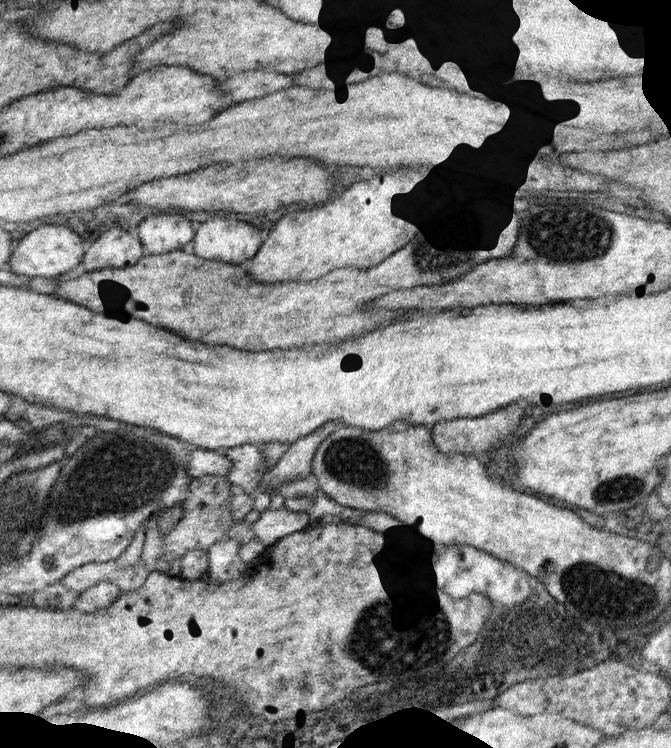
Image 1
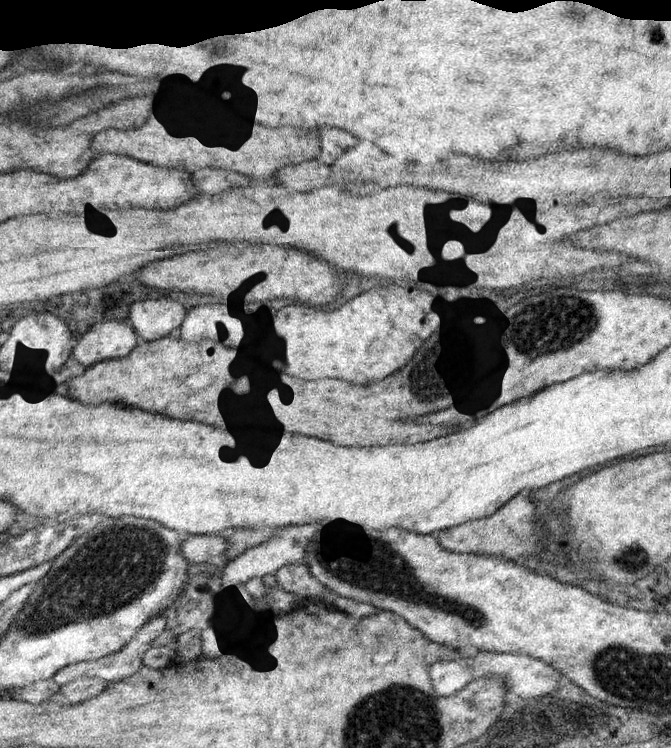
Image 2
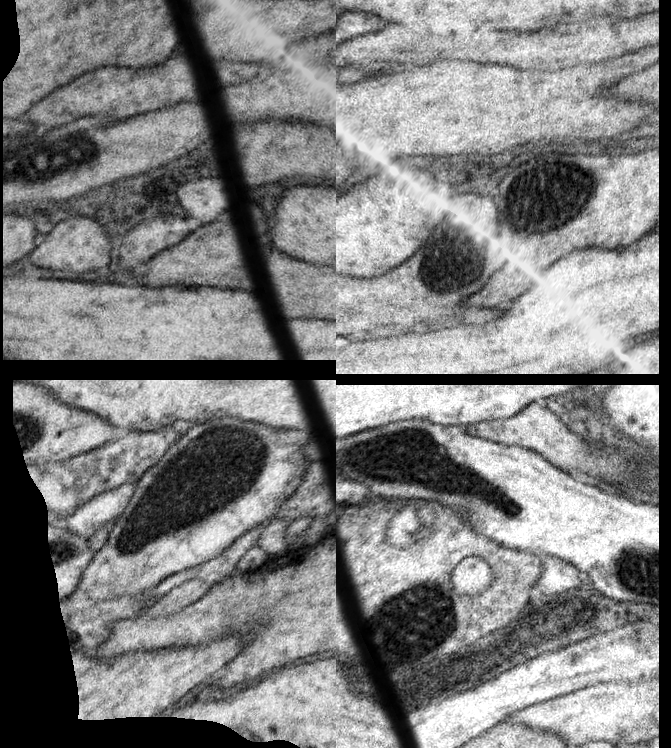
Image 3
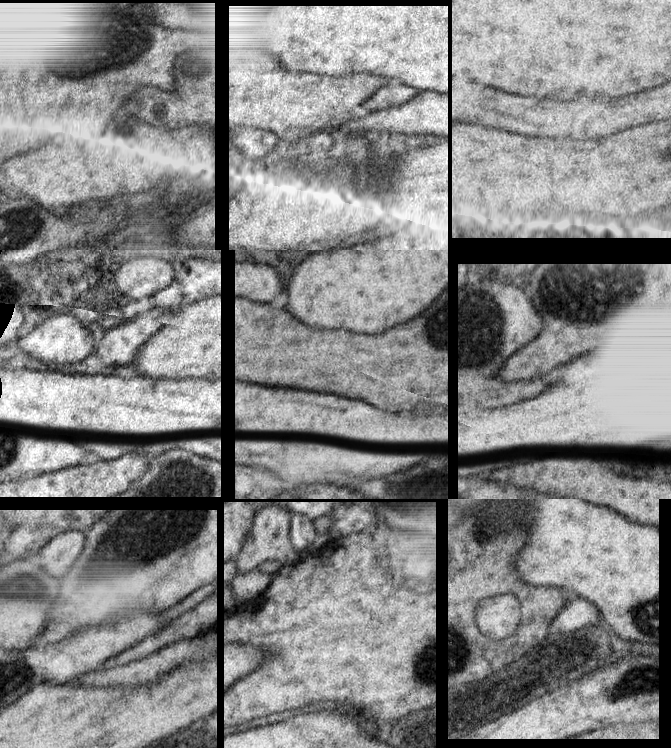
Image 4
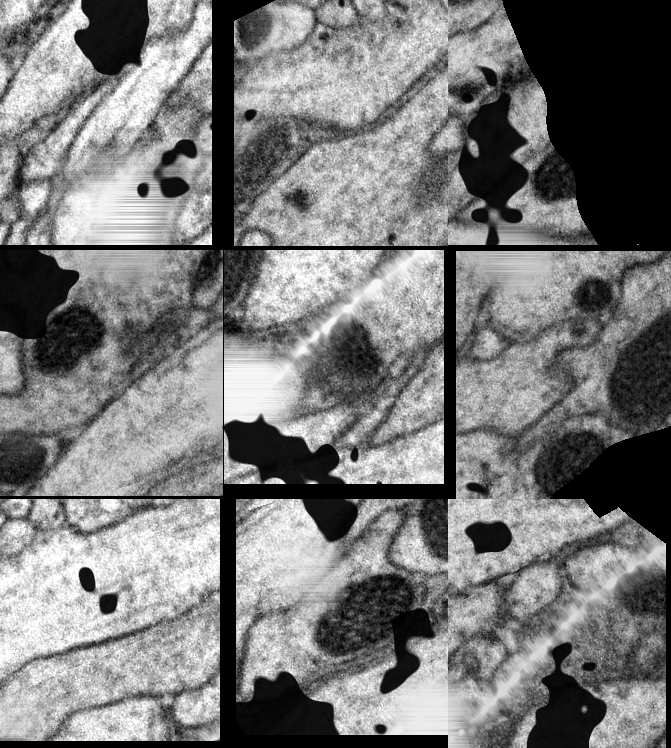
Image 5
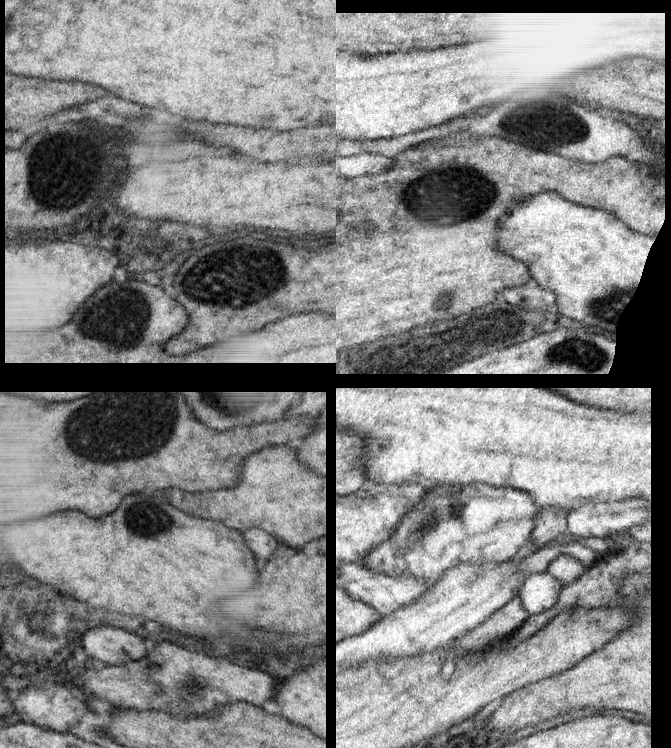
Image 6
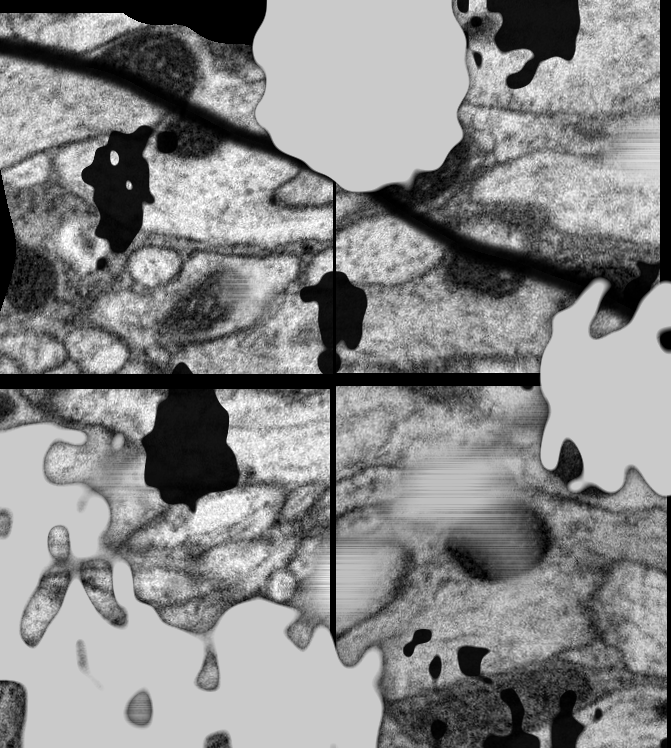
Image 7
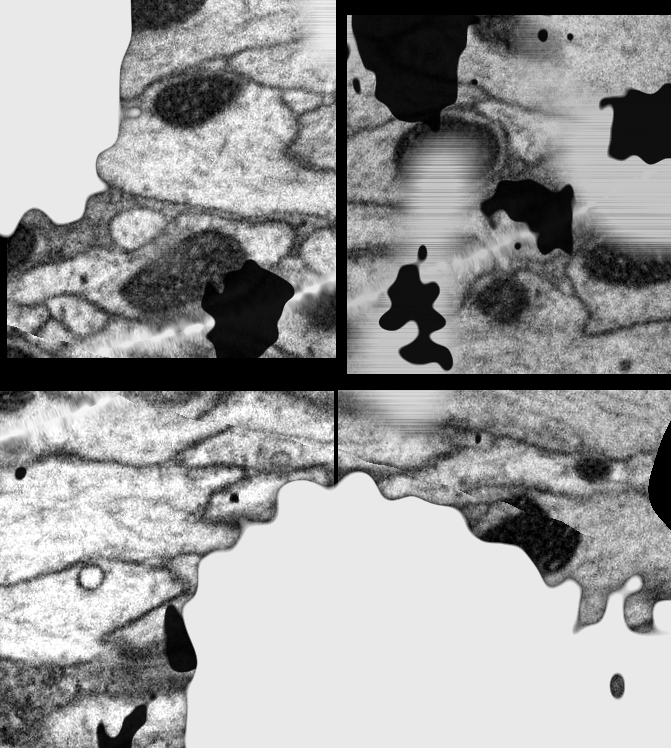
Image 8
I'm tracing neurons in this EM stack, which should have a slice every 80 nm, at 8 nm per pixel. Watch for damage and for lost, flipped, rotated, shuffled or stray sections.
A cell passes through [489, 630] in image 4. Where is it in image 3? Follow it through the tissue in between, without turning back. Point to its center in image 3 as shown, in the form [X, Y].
[473, 577]

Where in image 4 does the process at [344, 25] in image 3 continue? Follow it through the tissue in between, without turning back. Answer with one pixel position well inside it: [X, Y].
[394, 95]

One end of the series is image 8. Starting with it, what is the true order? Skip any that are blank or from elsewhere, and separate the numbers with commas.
8, 7, 6, 5, 4, 3, 2, 1

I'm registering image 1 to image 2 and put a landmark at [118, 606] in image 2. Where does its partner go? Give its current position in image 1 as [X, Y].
[130, 511]

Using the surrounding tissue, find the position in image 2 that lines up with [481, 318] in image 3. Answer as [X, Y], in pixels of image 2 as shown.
[472, 429]

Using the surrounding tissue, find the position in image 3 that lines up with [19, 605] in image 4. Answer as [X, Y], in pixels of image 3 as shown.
[63, 570]

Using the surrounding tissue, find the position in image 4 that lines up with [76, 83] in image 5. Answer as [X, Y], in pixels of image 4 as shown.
[177, 663]

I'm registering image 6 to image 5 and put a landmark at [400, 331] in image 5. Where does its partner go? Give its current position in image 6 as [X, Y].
[321, 579]

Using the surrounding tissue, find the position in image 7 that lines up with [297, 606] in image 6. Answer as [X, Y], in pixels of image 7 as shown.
[326, 187]

